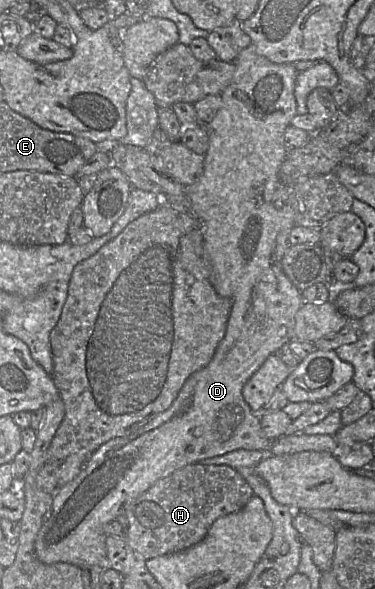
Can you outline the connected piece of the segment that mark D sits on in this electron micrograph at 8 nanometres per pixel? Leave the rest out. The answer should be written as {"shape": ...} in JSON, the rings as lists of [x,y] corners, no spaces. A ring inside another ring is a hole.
{"shape":[[[253,45],[242,50],[232,62],[236,69],[230,84],[220,94],[222,106],[213,120],[205,124],[209,147],[204,155],[203,172],[196,182],[185,188],[191,212],[196,216],[204,239],[210,281],[219,296],[231,301],[225,335],[210,362],[186,380],[167,410],[128,436],[102,444],[88,456],[84,467],[73,480],[56,488],[52,505],[35,539],[36,556],[45,564],[67,562],[81,569],[93,565],[99,565],[104,570],[110,569],[104,526],[121,516],[157,480],[187,465],[239,449],[260,450],[266,455],[288,455],[305,451],[332,453],[337,446],[332,435],[297,433],[268,439],[261,429],[260,417],[252,411],[242,395],[245,383],[266,359],[295,339],[295,315],[305,302],[301,291],[286,277],[281,265],[291,245],[289,235],[295,223],[290,204],[291,186],[280,183],[279,169],[287,154],[284,132],[297,114],[294,91],[299,70],[294,65],[274,63],[259,56]],[[254,219],[260,224],[260,233],[252,252],[245,254],[242,249],[243,238]]]}

